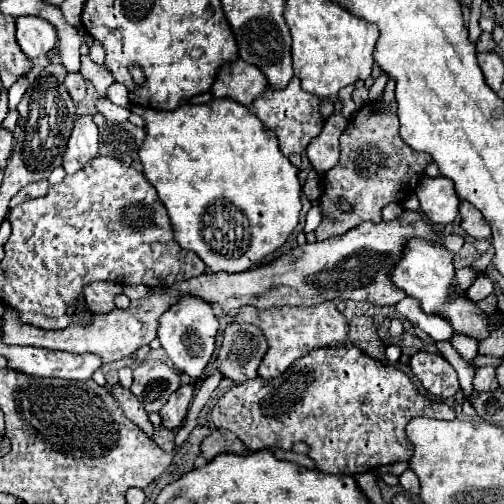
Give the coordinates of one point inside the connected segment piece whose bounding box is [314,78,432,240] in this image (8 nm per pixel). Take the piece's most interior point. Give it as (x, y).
(376, 167)

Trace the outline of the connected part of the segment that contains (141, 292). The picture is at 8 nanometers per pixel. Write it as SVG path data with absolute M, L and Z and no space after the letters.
M124 286L124 294L126 294L130 300L146 298L146 296L150 296L150 292L152 292L150 286Z

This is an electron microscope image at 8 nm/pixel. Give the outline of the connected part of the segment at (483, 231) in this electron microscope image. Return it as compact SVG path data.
M460 202L460 226L476 240L484 240L490 238L490 226L488 222L484 222L484 216L478 212L478 208L474 208L468 202Z

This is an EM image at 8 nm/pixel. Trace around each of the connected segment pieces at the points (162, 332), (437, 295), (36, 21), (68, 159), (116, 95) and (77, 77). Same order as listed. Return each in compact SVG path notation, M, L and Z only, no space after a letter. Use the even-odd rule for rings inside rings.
M184 294L184 296L178 296L176 302L160 316L158 340L166 350L166 354L170 356L170 360L174 362L178 372L184 372L192 378L200 378L202 370L206 368L214 352L216 332L218 332L218 320L212 312L212 306L198 296Z
M410 240L404 250L402 262L392 272L392 280L398 288L402 288L408 296L414 296L420 300L424 312L444 316L454 332L466 334L468 338L474 338L482 342L488 332L488 316L478 308L476 302L472 302L466 292L456 290L456 270L452 264L452 254L442 248L440 244L428 242L428 240Z
M22 16L16 18L16 40L26 56L38 58L56 46L58 36L56 28L50 22L34 16Z
M84 114L74 120L74 130L68 140L62 166L68 174L84 168L92 158L98 156L98 126L92 116Z
M114 82L114 84L108 88L108 92L106 92L106 98L108 98L110 102L114 102L114 104L122 106L122 108L130 108L128 90L126 90L126 86L124 86L124 84L118 84L118 82Z
M72 72L72 74L66 76L64 82L66 82L66 88L68 88L74 104L78 104L86 96L86 80L84 80L84 76L80 72Z

